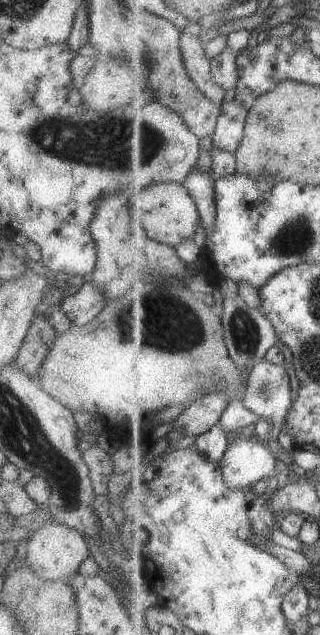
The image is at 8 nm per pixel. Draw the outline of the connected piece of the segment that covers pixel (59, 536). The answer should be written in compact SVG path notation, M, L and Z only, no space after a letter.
M52 520L33 532L31 539L28 540L27 557L24 562L41 580L57 580L76 576L81 564L89 557L87 538L77 530Z

